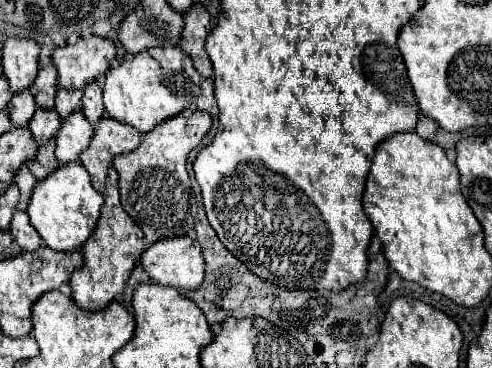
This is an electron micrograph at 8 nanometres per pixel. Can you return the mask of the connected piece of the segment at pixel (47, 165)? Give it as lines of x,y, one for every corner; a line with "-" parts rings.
50,140
48,144
44,144
36,158
28,162
28,170
38,178
38,180
44,180
48,174
52,174
52,170
58,168
58,160
54,156
54,150
56,150
56,142

